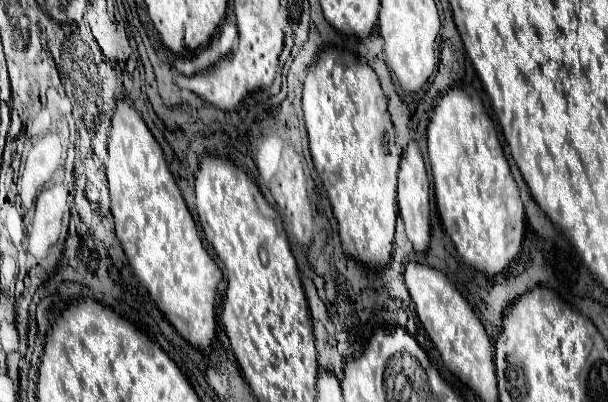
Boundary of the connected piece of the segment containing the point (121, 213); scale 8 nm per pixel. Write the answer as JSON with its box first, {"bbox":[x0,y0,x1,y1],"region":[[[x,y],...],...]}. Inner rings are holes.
{"bbox":[107,99,221,349],"region":[[[129,99],[117,101],[115,115],[111,119],[107,179],[111,193],[111,213],[115,219],[115,235],[121,241],[137,279],[147,287],[151,299],[173,323],[173,327],[185,337],[187,343],[201,349],[209,347],[211,339],[215,337],[215,289],[221,281],[221,271],[201,243],[195,221],[165,163],[163,149],[159,147],[141,113],[133,107]]]}

